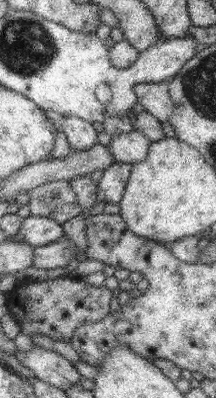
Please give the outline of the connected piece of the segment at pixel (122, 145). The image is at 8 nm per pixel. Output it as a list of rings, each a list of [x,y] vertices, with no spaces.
[[[139,131],[123,132],[111,135],[107,148],[120,163],[132,164],[145,160],[150,140]]]

